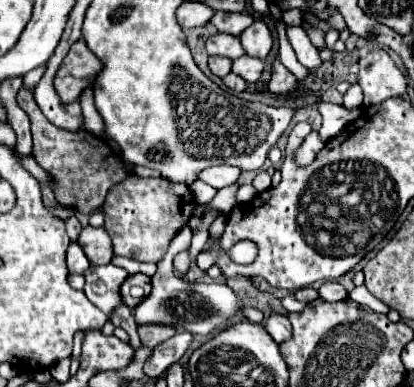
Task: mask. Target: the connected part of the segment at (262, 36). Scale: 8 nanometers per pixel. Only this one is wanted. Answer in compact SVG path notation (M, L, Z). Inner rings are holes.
M254 21L244 35L240 35L240 43L246 51L246 55L256 57L256 59L266 59L266 55L272 49L272 35L270 29L266 27L264 21Z

